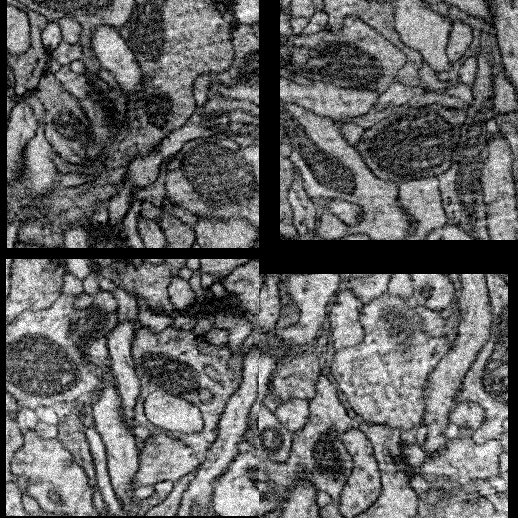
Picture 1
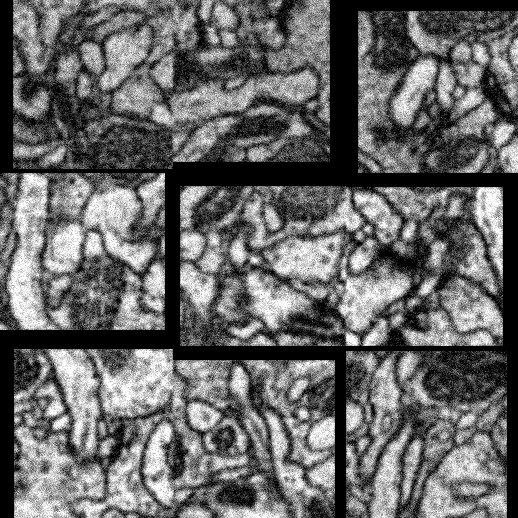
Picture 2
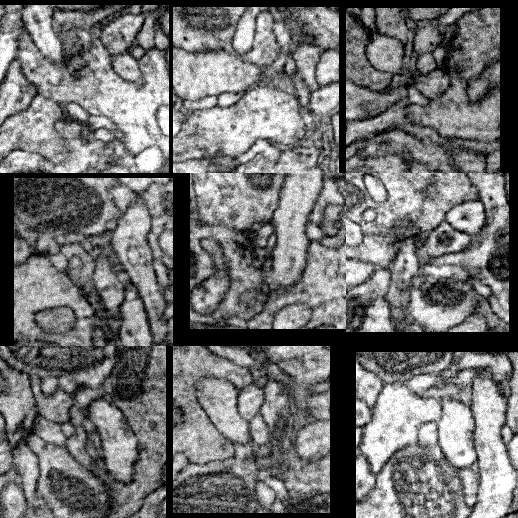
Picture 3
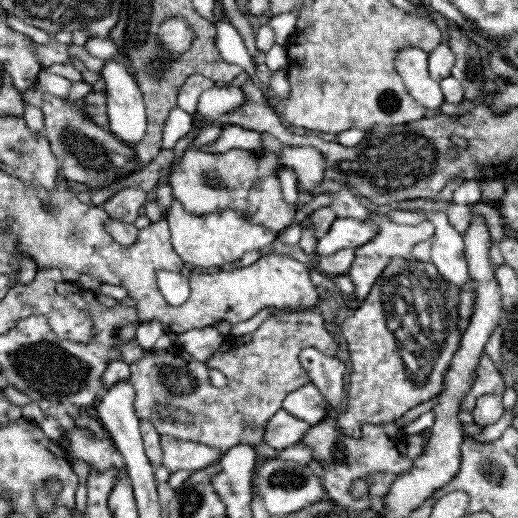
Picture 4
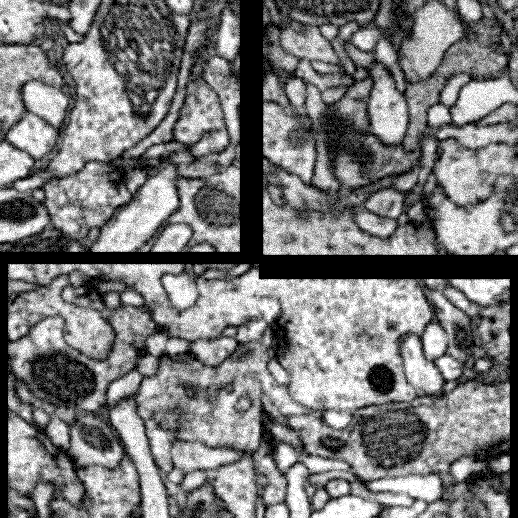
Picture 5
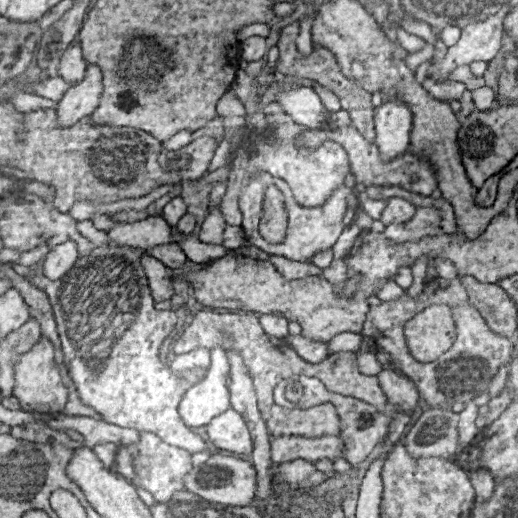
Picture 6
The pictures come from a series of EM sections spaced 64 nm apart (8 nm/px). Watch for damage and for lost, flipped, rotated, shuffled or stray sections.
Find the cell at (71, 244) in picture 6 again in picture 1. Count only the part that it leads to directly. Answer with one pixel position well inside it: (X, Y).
(430, 289)

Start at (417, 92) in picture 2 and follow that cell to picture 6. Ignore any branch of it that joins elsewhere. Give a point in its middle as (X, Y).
(393, 118)

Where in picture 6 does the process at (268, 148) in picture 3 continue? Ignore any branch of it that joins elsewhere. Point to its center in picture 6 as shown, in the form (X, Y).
(277, 327)

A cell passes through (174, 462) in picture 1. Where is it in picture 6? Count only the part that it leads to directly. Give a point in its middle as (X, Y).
(282, 448)

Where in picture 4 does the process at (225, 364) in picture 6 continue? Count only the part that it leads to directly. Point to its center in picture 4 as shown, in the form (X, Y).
(306, 403)

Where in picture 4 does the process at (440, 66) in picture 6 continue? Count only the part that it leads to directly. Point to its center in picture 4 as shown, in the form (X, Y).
(54, 53)

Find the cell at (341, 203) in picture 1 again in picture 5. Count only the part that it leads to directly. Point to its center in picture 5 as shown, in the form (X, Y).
(350, 510)

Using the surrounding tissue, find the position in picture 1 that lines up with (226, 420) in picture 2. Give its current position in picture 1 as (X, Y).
(269, 421)

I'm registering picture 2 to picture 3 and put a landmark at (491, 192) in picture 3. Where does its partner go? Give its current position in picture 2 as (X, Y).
(178, 392)

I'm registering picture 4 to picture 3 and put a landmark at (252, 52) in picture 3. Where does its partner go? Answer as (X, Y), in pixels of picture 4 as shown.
(259, 219)

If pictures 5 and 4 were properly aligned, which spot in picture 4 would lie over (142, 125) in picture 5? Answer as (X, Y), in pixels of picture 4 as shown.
(420, 392)

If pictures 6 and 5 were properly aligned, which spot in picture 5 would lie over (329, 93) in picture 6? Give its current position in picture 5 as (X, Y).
(450, 88)

